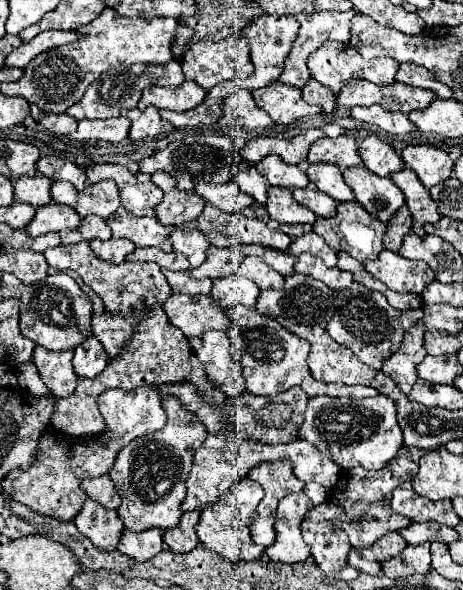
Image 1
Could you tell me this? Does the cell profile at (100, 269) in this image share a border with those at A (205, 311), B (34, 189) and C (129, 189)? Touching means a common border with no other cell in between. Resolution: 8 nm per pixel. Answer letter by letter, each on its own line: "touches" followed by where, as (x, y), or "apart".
A: touches (166, 299)
B: apart
C: apart

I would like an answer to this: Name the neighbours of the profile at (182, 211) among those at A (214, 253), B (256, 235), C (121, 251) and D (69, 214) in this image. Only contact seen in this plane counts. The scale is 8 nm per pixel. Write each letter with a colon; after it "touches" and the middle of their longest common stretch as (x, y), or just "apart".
A: apart
B: touches (201, 211)
C: apart
D: apart

